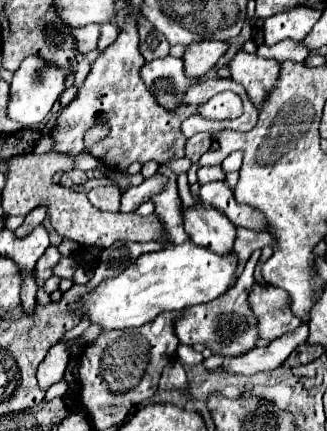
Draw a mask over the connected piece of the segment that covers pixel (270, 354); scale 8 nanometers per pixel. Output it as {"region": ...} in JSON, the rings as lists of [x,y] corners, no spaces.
{"region":[[[302,322],[302,326],[298,326],[290,334],[272,340],[266,348],[254,348],[244,356],[228,358],[222,368],[236,374],[256,374],[256,372],[278,368],[292,354],[296,346],[306,342],[306,338],[308,338],[308,324]]]}

